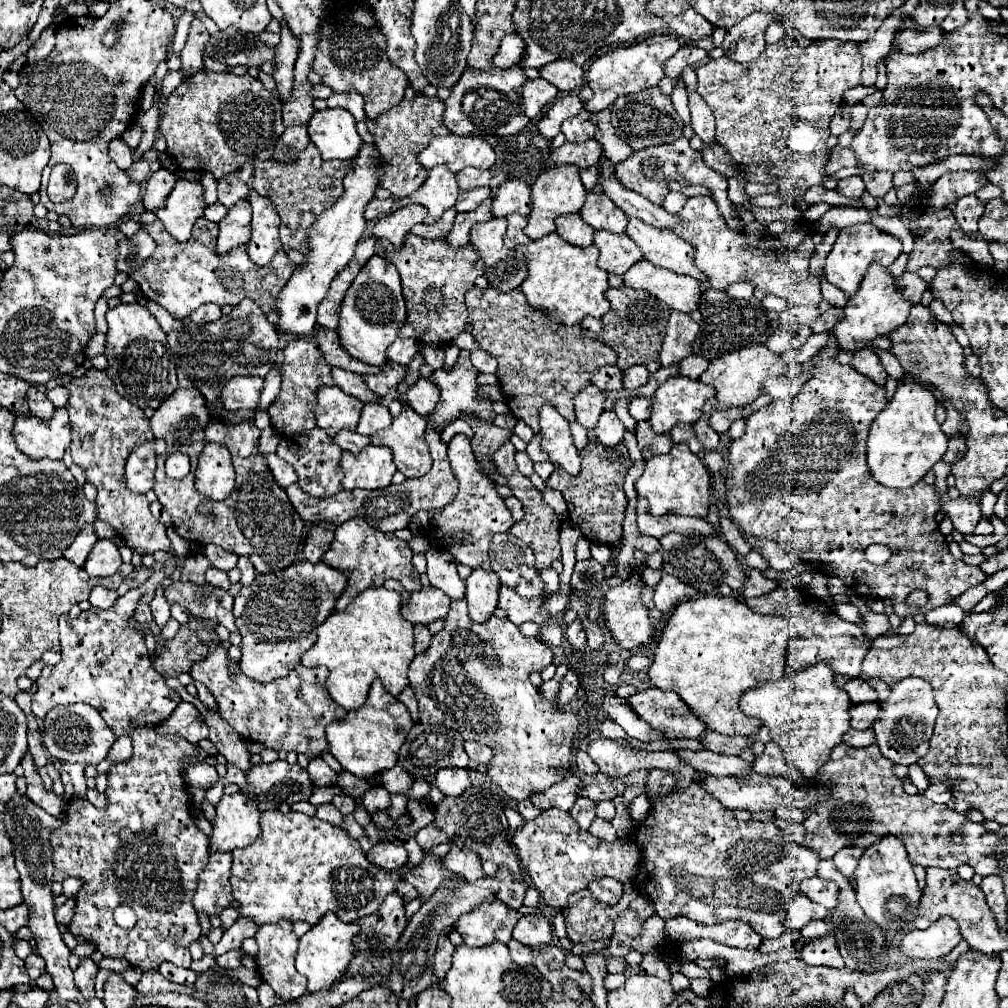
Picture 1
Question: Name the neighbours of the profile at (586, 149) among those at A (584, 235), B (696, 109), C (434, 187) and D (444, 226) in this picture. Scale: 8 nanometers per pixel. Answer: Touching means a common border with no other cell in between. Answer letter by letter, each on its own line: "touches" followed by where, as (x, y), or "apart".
A: apart
B: apart
C: apart
D: apart

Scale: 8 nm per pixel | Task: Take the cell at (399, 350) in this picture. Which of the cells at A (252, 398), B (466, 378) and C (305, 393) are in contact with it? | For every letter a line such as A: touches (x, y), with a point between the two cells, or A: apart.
A: apart
B: apart
C: apart

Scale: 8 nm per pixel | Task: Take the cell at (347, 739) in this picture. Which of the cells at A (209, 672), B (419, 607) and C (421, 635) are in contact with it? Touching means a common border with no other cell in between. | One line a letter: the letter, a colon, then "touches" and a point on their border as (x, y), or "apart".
A: touches (325, 730)
B: apart
C: apart

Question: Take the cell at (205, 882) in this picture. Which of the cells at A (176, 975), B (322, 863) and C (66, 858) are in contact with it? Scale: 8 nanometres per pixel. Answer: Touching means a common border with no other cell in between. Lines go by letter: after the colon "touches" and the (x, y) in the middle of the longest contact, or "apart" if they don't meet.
A: apart
B: touches (229, 877)
C: touches (202, 870)

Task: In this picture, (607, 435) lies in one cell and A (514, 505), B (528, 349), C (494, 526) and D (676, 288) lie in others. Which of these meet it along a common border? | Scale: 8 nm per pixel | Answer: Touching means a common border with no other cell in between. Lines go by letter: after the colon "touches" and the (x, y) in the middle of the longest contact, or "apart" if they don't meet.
A: apart
B: apart
C: apart
D: apart

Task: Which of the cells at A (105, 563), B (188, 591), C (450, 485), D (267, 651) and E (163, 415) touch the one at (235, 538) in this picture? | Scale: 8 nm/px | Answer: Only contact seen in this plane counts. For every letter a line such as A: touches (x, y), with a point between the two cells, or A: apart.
A: apart
B: apart
C: touches (294, 507)
D: touches (277, 571)
E: touches (194, 442)

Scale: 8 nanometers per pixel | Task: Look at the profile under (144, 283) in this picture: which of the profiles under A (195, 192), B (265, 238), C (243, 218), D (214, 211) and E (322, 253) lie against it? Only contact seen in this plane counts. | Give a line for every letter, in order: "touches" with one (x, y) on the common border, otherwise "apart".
A: touches (174, 237)
B: touches (256, 263)
C: touches (229, 249)
D: touches (210, 220)
E: touches (283, 287)

